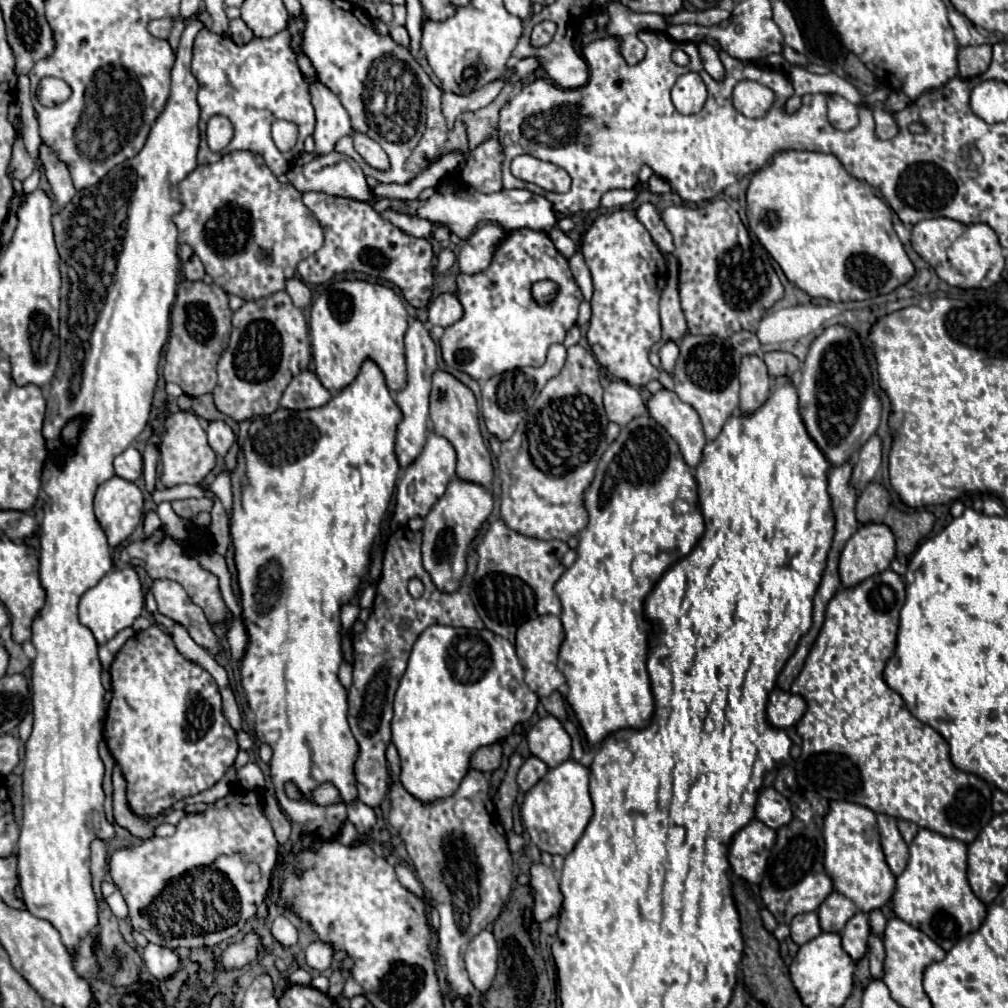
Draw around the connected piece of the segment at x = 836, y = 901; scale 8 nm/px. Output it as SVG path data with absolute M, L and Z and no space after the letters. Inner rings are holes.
M831 892L819 908L819 920L823 932L841 932L855 912L857 906L849 898L841 896L839 892Z

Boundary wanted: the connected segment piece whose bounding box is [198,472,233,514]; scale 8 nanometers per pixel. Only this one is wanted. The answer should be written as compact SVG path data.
M222 472L215 477L209 484L201 483L198 485L202 489L209 489L221 500L228 514L232 511L233 494L231 481L227 472Z

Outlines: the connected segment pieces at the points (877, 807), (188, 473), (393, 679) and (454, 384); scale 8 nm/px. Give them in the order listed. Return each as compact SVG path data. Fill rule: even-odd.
M887 568L881 574L875 574L875 576L867 578L865 582L861 582L861 584L857 584L853 588L841 588L841 592L837 592L837 596L833 596L833 600L829 602L829 608L827 608L827 614L825 614L825 624L823 624L823 628L821 628L821 632L819 632L807 660L805 660L803 670L799 672L795 682L791 684L791 692L803 696L805 702L807 702L807 712L797 722L797 732L803 738L803 750L801 750L801 756L799 756L797 764L795 764L797 780L805 790L815 790L827 800L855 802L855 804L867 806L875 814L889 814L889 816L899 818L899 820L909 820L909 822L915 822L917 826L921 826L921 828L929 828L929 830L939 832L939 834L943 834L947 838L955 838L955 840L961 840L965 844L971 844L979 836L981 828L985 828L985 824L989 824L989 820L993 818L993 810L989 808L989 784L983 778L977 778L973 774L957 770L953 766L951 758L949 758L949 744L943 740L943 736L937 734L927 724L919 722L905 708L905 702L899 698L899 694L895 690L891 690L883 680L883 668L885 668L887 660L893 656L893 652L895 652L895 640L897 640L897 628L899 628L899 610L901 610L899 606L903 606L903 602L905 602L905 582L891 568Z
M191 410L169 414L163 428L165 428L165 436L159 446L161 462L163 462L163 472L161 472L163 486L171 488L177 484L197 484L197 478L199 480L205 478L215 466L215 452L211 450L205 430L201 428L197 416Z
M407 526L397 528L387 542L383 572L377 586L377 596L373 604L373 614L365 624L365 632L353 638L353 684L349 688L349 724L351 732L359 744L359 758L355 764L359 800L371 808L377 808L387 794L387 760L385 748L391 742L391 718L393 718L393 696L397 684L407 668L409 652L419 638L419 634L433 626L445 624L453 628L483 628L483 620L477 616L477 610L469 596L469 578L477 570L477 556L467 556L467 576L461 588L453 594L441 592L429 580L429 574L421 564L421 532L411 532ZM419 578L425 584L425 594L413 598L407 592L407 582Z
M437 370L433 374L433 390L431 390L431 404L429 404L429 418L433 422L433 428L439 436L447 438L457 454L457 478L473 484L481 484L485 488L491 488L493 482L493 466L491 466L491 452L483 442L481 430L479 430L479 410L475 394L461 384L457 378L453 378L447 372Z

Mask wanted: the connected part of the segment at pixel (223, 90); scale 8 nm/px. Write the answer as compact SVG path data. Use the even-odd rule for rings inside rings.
M199 8L195 18L203 22L201 32L195 38L195 56L193 56L193 74L199 82L197 102L201 108L199 118L199 164L213 164L225 152L233 150L251 150L265 158L267 166L275 176L285 174L291 168L295 156L303 152L303 140L313 132L313 104L309 86L297 68L295 52L289 46L289 32L287 28L273 38L253 38L251 42L237 46L227 34L215 34L209 30L211 18L209 12ZM303 96L303 98L301 98ZM213 114L223 114L231 120L235 128L235 136L223 152L211 152L205 144L205 126ZM273 120L289 120L299 126L299 140L293 152L279 152L271 138L271 124Z

